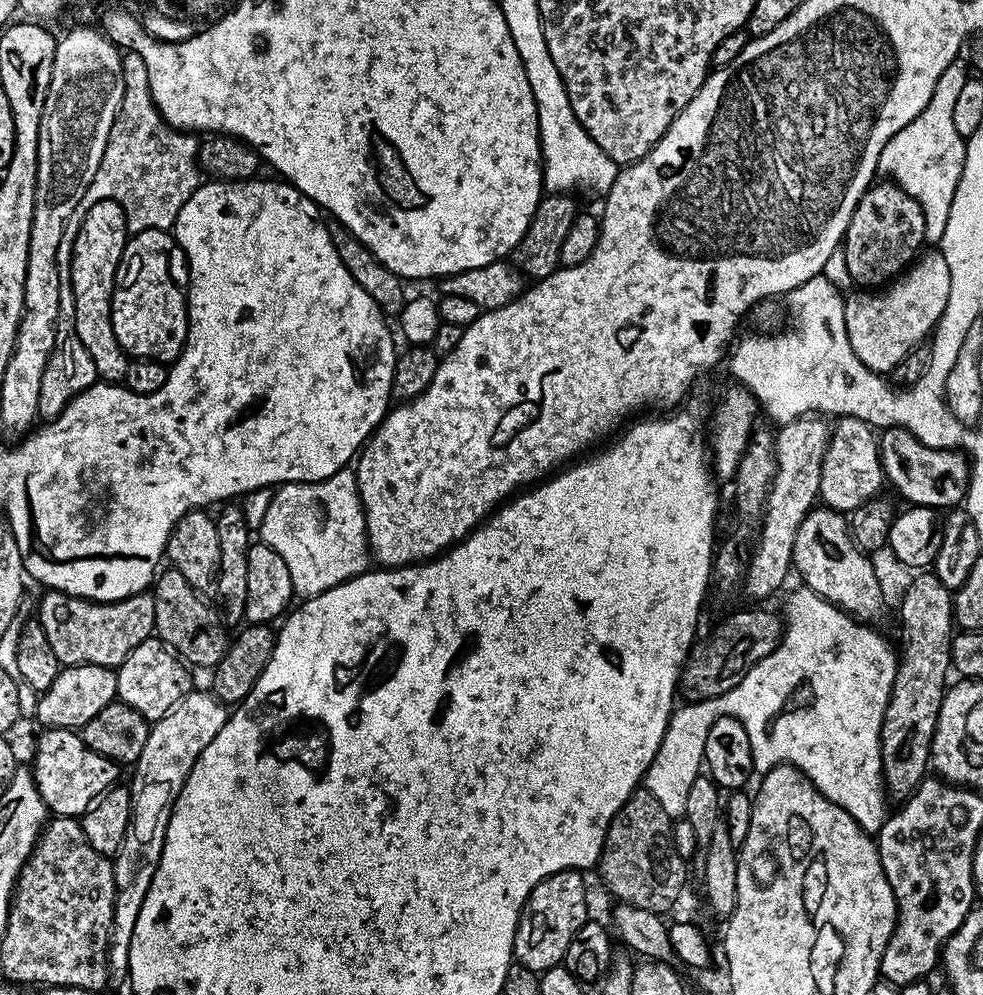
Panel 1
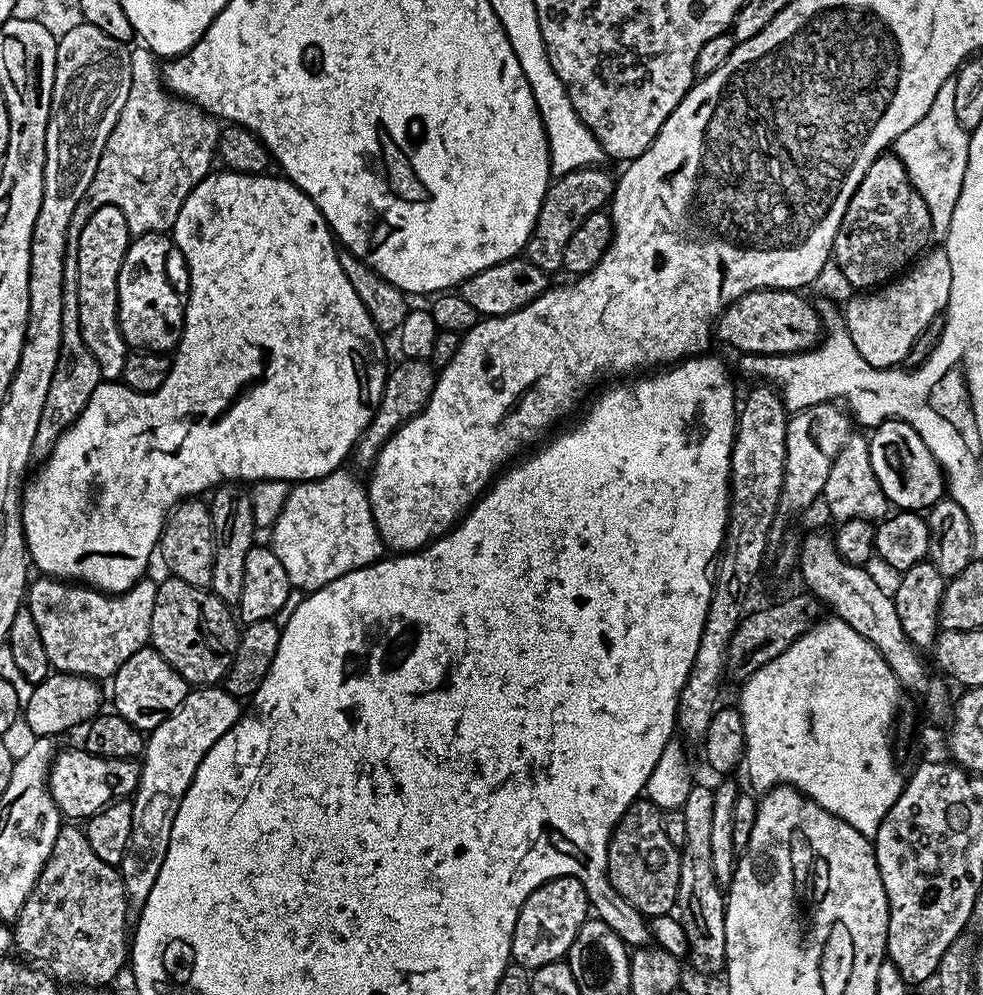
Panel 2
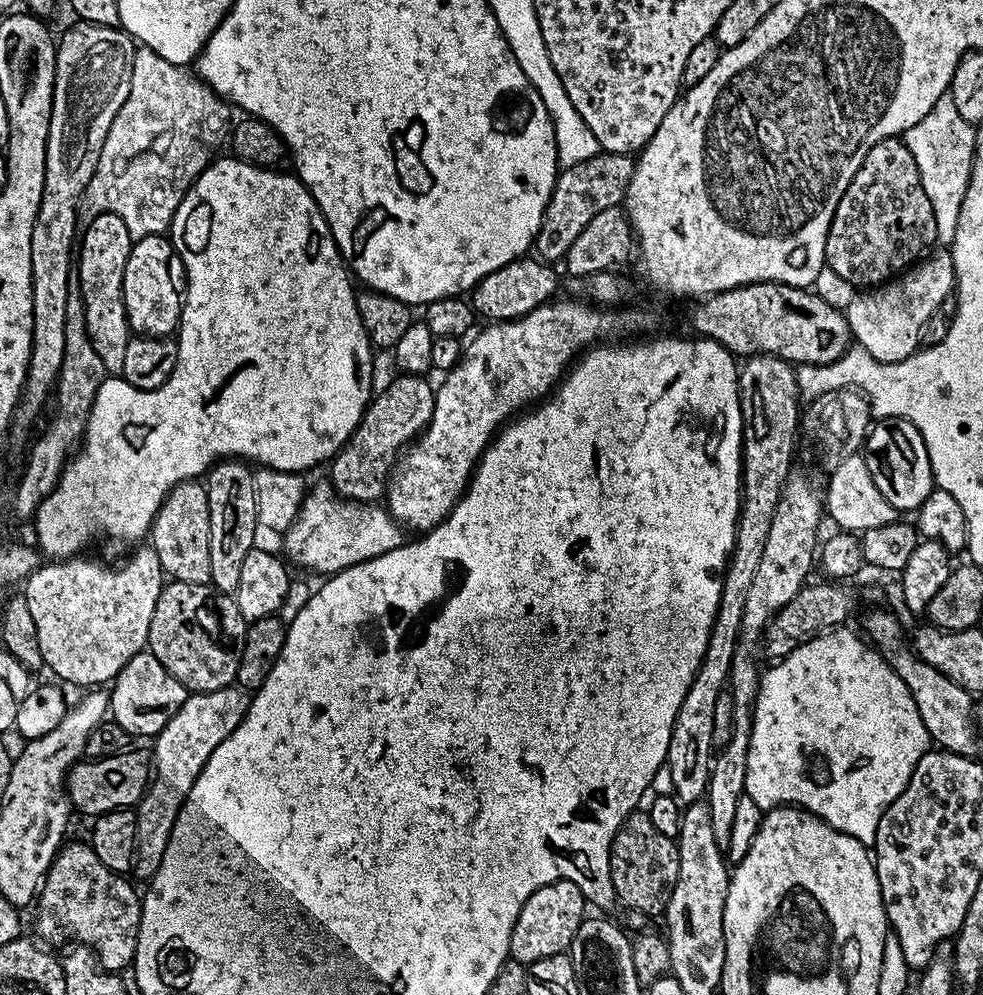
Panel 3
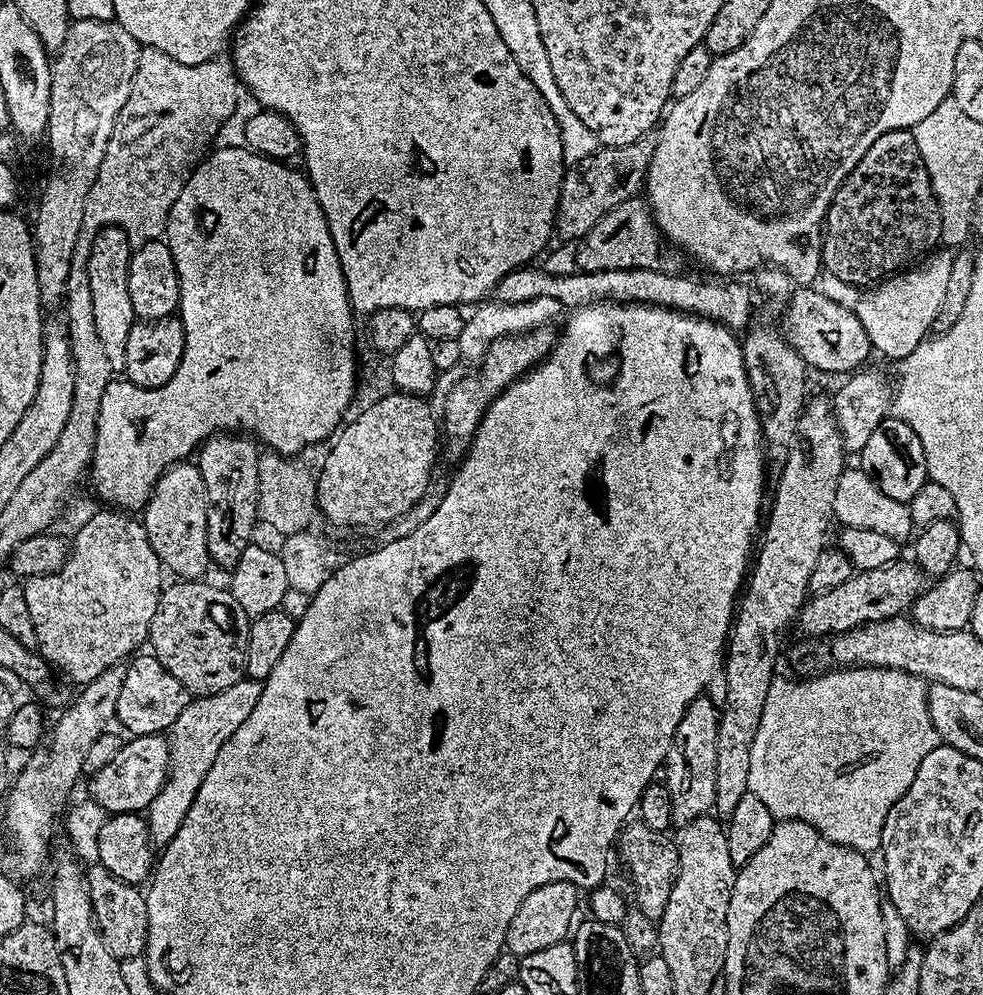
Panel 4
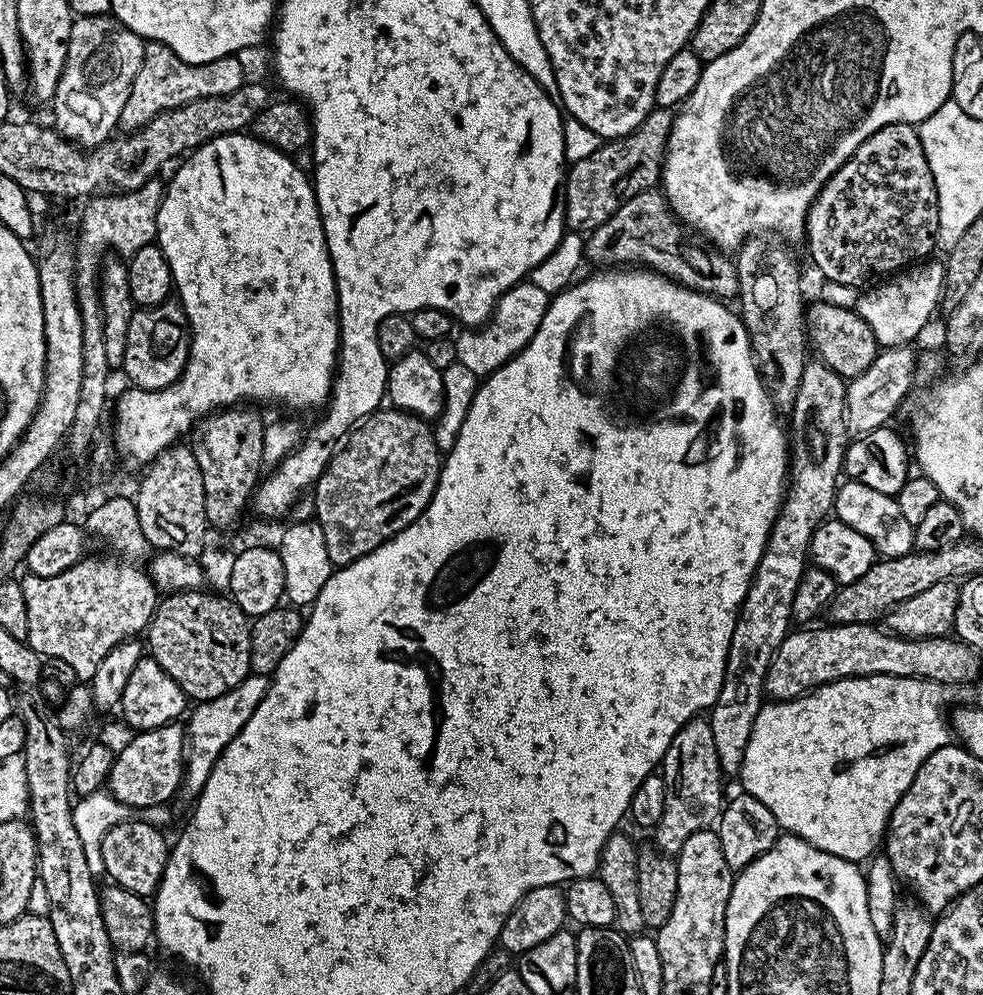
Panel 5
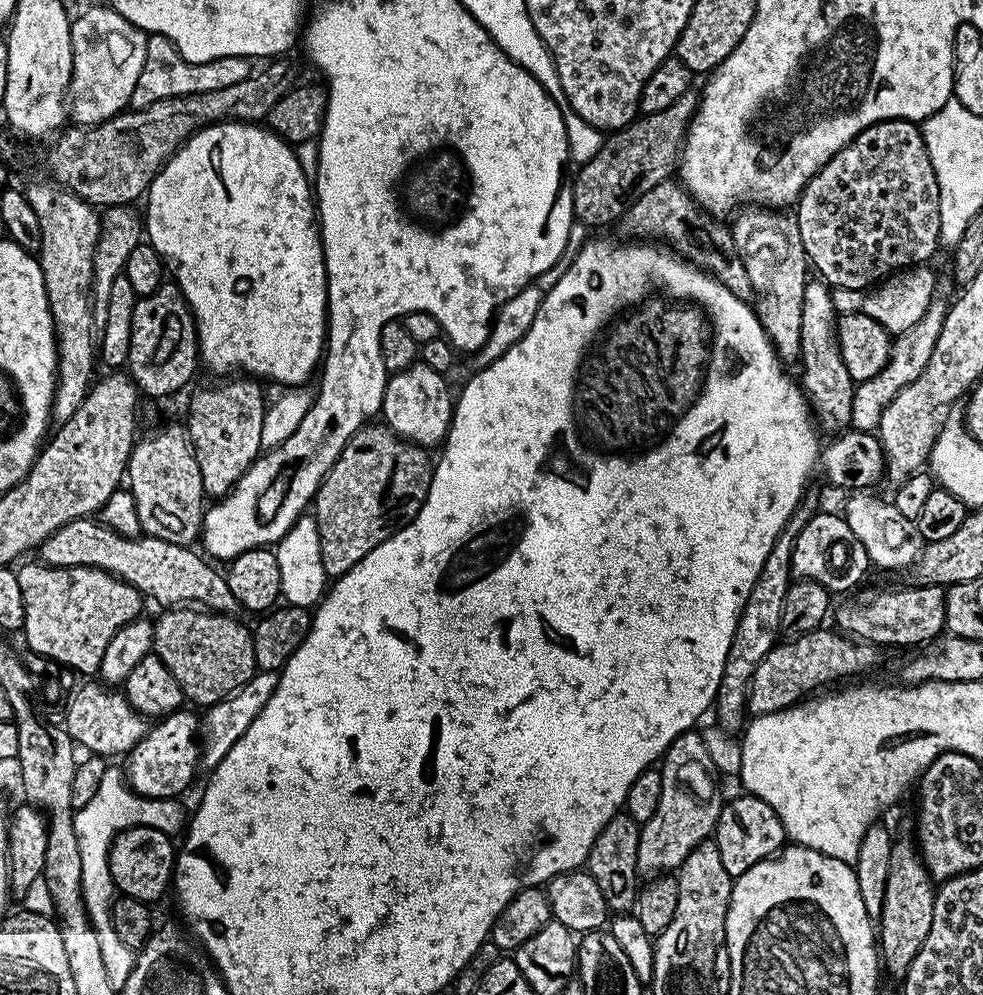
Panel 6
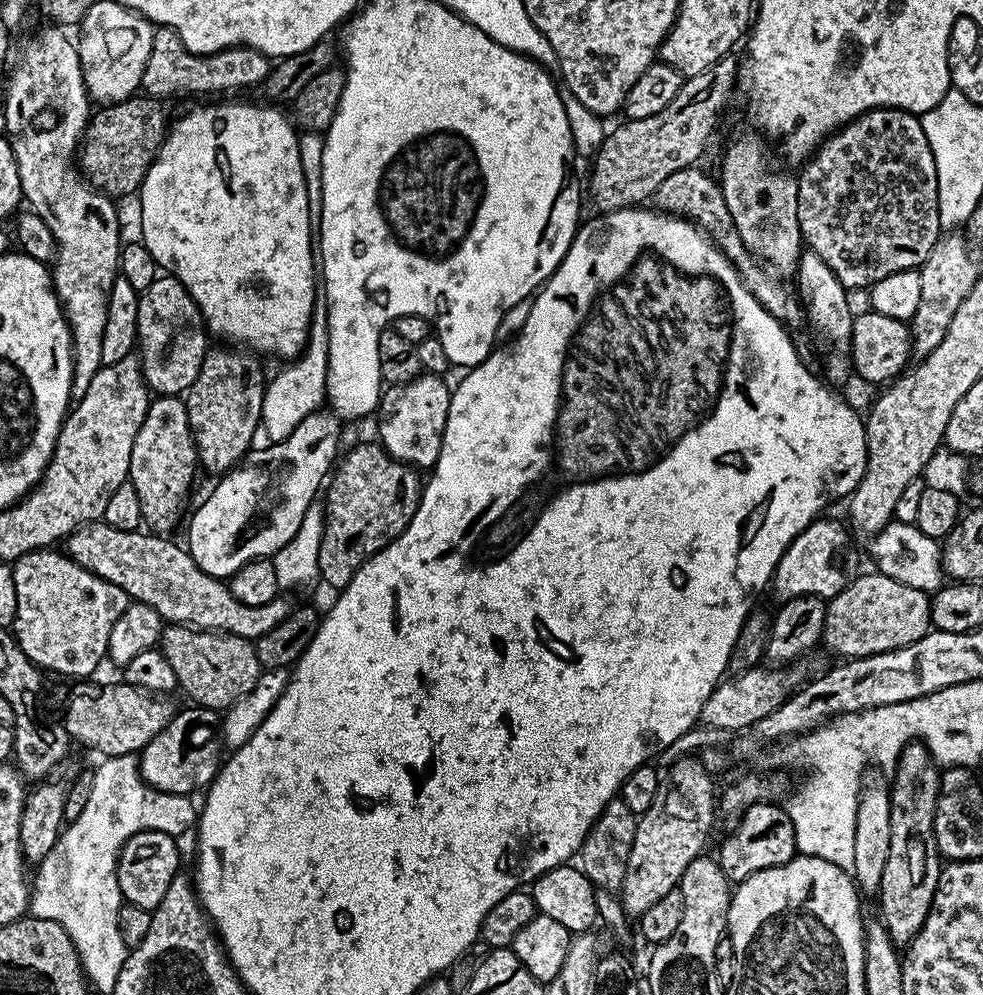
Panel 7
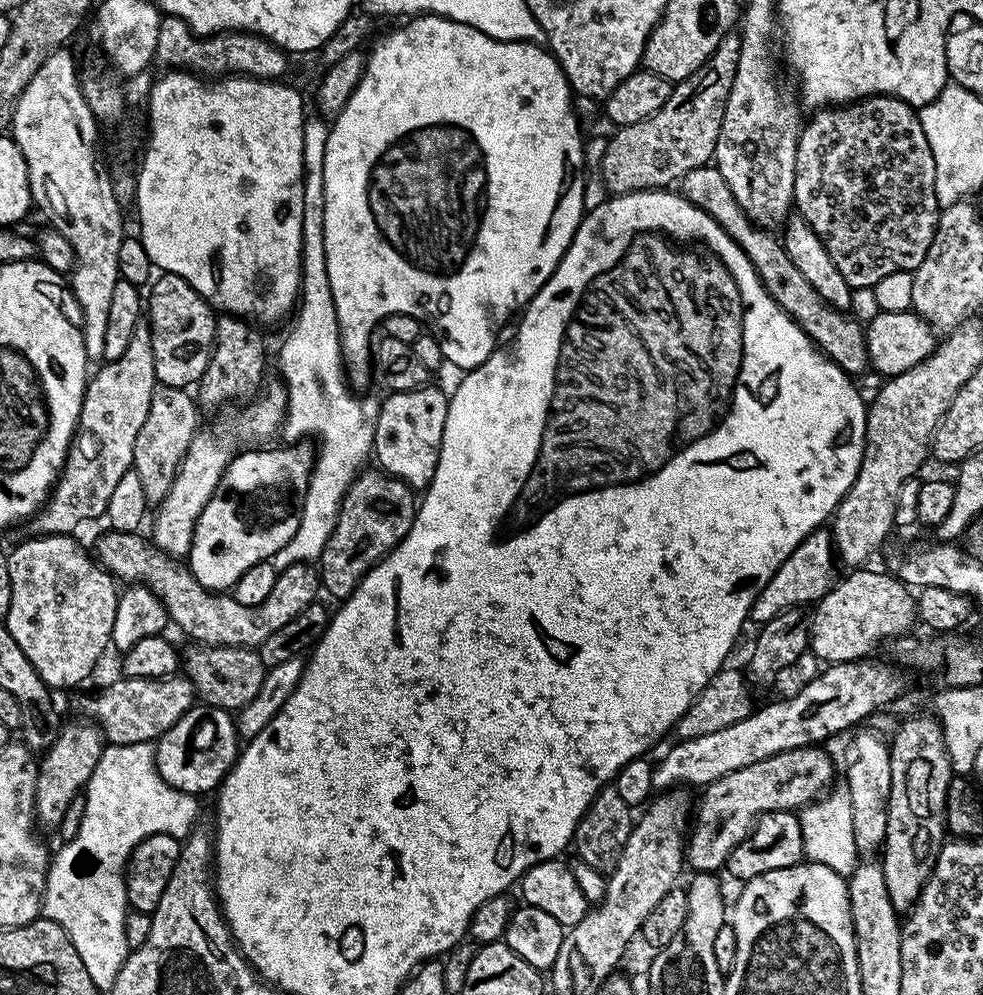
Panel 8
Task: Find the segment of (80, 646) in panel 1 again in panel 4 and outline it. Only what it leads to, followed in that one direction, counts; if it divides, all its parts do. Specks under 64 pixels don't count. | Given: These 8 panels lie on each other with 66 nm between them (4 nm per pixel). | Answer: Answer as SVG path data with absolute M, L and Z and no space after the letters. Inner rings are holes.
M104 510L108 512L96 512L80 529L76 532L76 541L73 539L70 544L71 551L68 553L68 560L54 574L46 574L45 576L33 576L23 585L26 594L26 603L30 606L30 618L34 621L34 634L36 635L36 648L41 656L52 665L53 669L65 672L72 680L77 680L77 685L83 686L90 683L94 678L98 678L98 674L102 674L102 670L106 670L110 666L127 661L129 657L137 651L136 648L142 645L148 639L148 631L150 630L150 622L154 618L154 610L158 610L158 598L162 591L162 583L160 584L160 572L162 573L162 565L158 554L154 554L154 546L150 546L150 538L146 538L146 530L143 523L139 519L136 520L135 515L125 514L120 510Z

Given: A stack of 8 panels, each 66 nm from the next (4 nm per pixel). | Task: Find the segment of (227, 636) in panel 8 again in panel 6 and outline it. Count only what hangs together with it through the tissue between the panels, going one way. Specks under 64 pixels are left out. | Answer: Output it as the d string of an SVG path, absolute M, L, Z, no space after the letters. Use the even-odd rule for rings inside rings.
M85 518L58 526L58 530L54 530L54 534L40 544L38 560L49 568L97 568L109 572L111 576L137 588L140 595L149 601L157 600L164 604L160 606L197 604L209 612L235 613L238 605L234 594L230 594L225 573L221 569L219 572L211 568L216 566L209 563L199 551L192 551L196 550L174 542L162 542L153 536L123 536L99 519Z

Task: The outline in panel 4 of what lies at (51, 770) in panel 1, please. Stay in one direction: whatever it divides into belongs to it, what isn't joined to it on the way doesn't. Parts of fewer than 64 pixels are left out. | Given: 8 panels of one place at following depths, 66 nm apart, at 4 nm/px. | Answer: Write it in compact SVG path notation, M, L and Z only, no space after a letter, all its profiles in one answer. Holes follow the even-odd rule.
M163 735L132 736L121 747L120 753L102 770L91 773L91 799L96 801L108 814L117 812L143 813L158 798L158 790L168 777L168 742Z

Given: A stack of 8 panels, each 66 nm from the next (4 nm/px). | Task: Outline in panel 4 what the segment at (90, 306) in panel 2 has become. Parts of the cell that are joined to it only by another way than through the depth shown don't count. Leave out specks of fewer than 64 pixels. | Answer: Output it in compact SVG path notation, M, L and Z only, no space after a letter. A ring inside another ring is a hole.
M105 226L100 229L90 246L90 258L86 266L90 282L90 298L94 302L94 326L98 330L102 347L106 349L106 359L116 374L124 371L126 338L130 338L130 330L138 320L134 314L134 306L130 302L128 289L128 271L133 251L133 245L128 243L128 235L121 228Z

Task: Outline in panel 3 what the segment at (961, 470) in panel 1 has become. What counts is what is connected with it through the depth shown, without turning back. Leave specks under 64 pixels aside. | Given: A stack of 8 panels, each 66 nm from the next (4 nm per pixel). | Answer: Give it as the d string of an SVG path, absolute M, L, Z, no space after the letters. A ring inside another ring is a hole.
M897 416L880 418L871 425L867 447L876 451L876 456L864 456L866 466L870 470L870 478L874 478L874 486L882 490L882 498L896 508L897 513L915 513L934 490L932 467L928 451L924 445L922 434L908 420L900 420Z

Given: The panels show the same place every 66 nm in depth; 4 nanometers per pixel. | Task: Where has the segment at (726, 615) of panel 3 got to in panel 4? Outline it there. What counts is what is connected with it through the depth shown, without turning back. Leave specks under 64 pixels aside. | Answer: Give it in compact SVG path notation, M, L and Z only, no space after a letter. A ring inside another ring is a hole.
M760 324L757 328L755 326L749 327L746 335L748 337L743 337L742 340L744 369L748 375L748 385L752 391L752 401L756 407L756 416L760 419L762 447L766 453L767 463L771 467L773 464L773 469L779 470L783 468L786 462L788 451L790 450L790 442L794 438L794 430L798 426L798 418L802 414L806 397L809 395L808 375L810 375L810 369L804 363L804 359L798 354L798 350L794 350L788 345L779 327L771 328L768 324ZM702 694L686 706L682 714L682 722L678 722L678 730L674 730L674 738L670 742L668 759L662 768L662 776L666 781L672 803L672 818L677 825L683 826L689 820L709 815L713 811L714 802L714 746L718 742L718 722L720 714L717 701L712 701L708 694Z

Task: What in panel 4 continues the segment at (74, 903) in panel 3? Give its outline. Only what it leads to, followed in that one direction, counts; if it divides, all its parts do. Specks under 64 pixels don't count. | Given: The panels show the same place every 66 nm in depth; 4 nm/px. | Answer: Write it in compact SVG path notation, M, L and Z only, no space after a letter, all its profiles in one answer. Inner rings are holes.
M99 866L87 869L88 894L92 903L92 914L97 928L100 929L100 937L106 942L110 954L114 954L119 961L143 957L144 948L148 945L148 902L145 893L137 885L124 884L114 874Z

